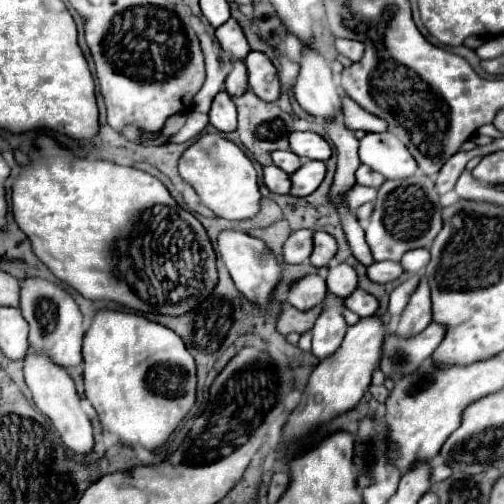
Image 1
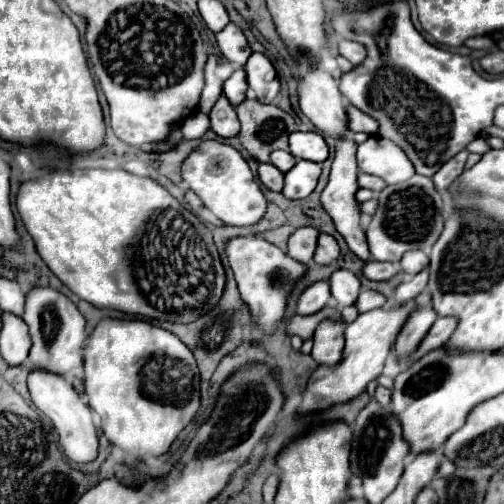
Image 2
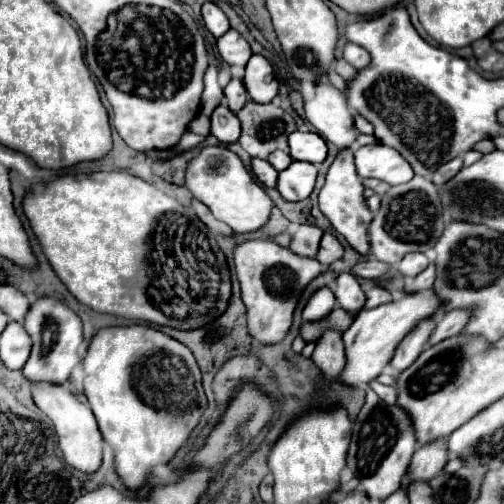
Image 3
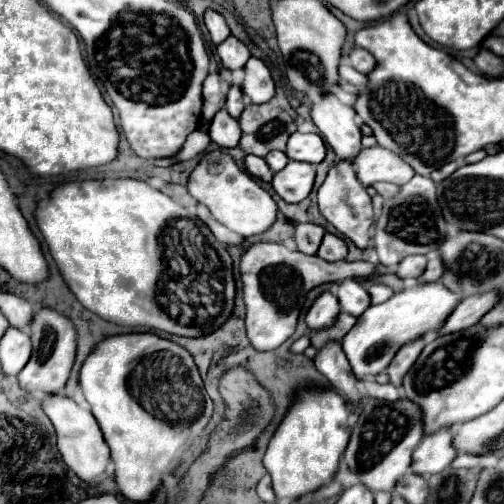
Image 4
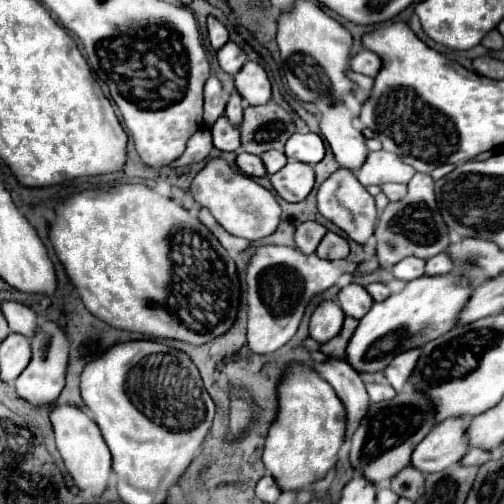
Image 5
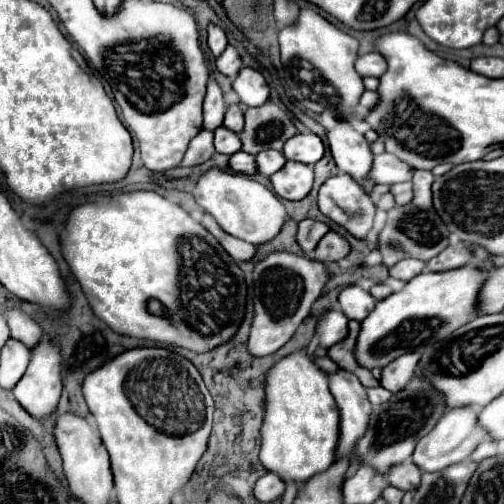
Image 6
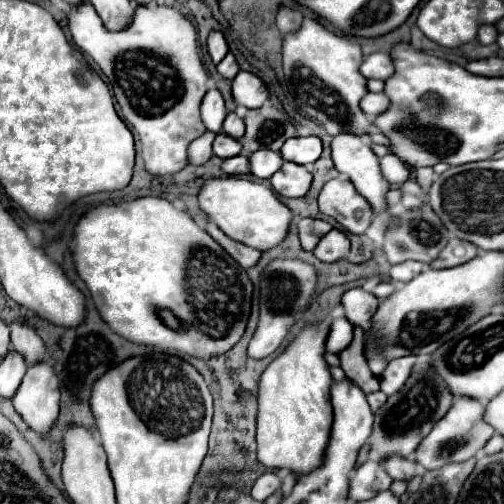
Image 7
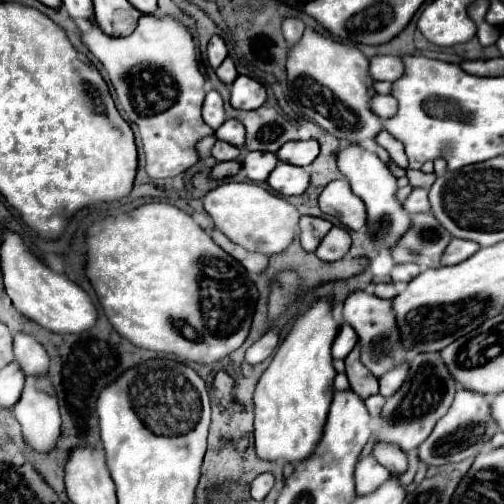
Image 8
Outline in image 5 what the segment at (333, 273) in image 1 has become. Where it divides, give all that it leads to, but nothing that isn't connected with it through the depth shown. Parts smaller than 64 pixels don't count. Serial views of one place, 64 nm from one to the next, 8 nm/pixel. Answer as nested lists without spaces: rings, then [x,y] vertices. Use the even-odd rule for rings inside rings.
[[[348,284],[338,292],[338,304],[346,316],[362,318],[374,304],[372,296],[360,284]]]

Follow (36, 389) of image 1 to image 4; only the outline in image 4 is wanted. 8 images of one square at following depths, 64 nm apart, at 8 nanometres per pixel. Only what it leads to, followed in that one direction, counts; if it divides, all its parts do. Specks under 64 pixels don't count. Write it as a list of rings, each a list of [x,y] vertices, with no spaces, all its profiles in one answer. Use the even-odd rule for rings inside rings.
[[[62,394],[56,396],[46,396],[42,398],[42,408],[46,412],[46,416],[52,420],[54,428],[56,428],[56,436],[58,436],[58,452],[64,460],[64,464],[86,484],[96,482],[98,476],[102,476],[106,472],[108,460],[110,460],[110,448],[102,438],[102,432],[92,416],[90,410],[80,408],[76,402],[68,400]]]

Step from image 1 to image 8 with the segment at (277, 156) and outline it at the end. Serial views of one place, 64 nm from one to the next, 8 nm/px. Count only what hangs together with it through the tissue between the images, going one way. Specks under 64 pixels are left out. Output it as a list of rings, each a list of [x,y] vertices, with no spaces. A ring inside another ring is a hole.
[[[246,152],[240,158],[242,172],[252,182],[264,182],[268,174],[280,164],[280,160],[270,152]]]

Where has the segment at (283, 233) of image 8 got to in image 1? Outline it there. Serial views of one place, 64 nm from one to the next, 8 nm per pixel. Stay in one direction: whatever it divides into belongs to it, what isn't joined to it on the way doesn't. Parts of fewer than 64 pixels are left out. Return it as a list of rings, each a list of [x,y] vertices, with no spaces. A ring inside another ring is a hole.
[[[202,134],[180,158],[180,176],[196,190],[202,204],[226,220],[248,220],[260,212],[260,190],[256,170],[248,156],[222,134]]]

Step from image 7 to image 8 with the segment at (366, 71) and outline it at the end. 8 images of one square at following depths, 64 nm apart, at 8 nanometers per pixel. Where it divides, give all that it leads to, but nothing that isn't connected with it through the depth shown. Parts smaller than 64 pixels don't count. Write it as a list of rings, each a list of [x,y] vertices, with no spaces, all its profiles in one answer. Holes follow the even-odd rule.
[[[374,56],[370,60],[370,74],[374,80],[388,80],[394,82],[404,74],[402,58],[398,56]]]

